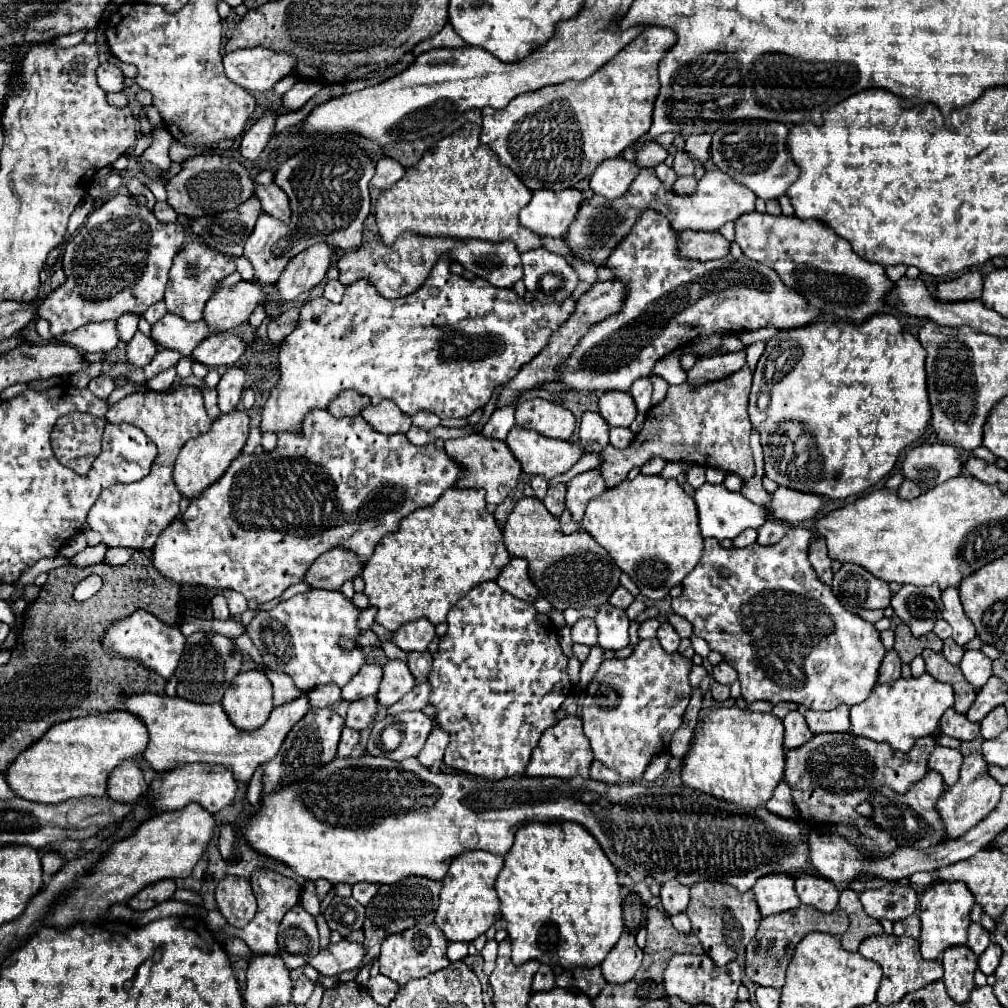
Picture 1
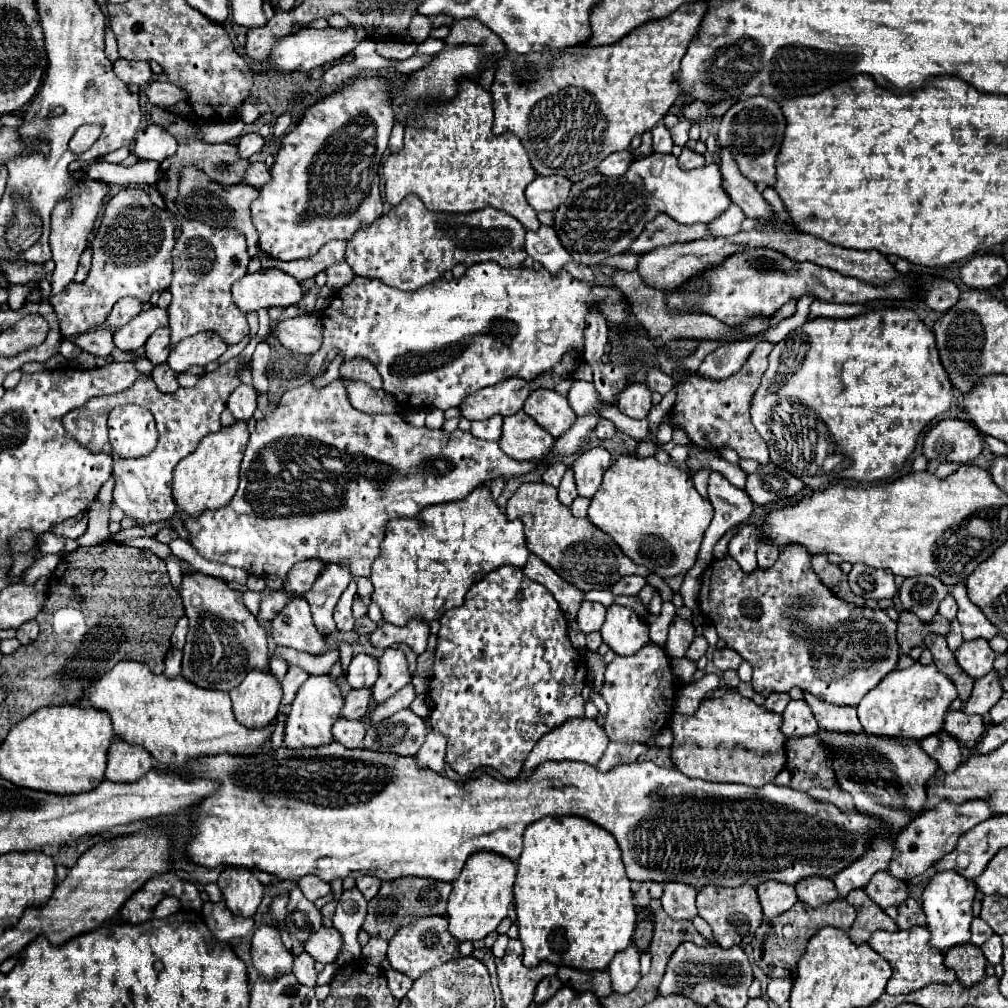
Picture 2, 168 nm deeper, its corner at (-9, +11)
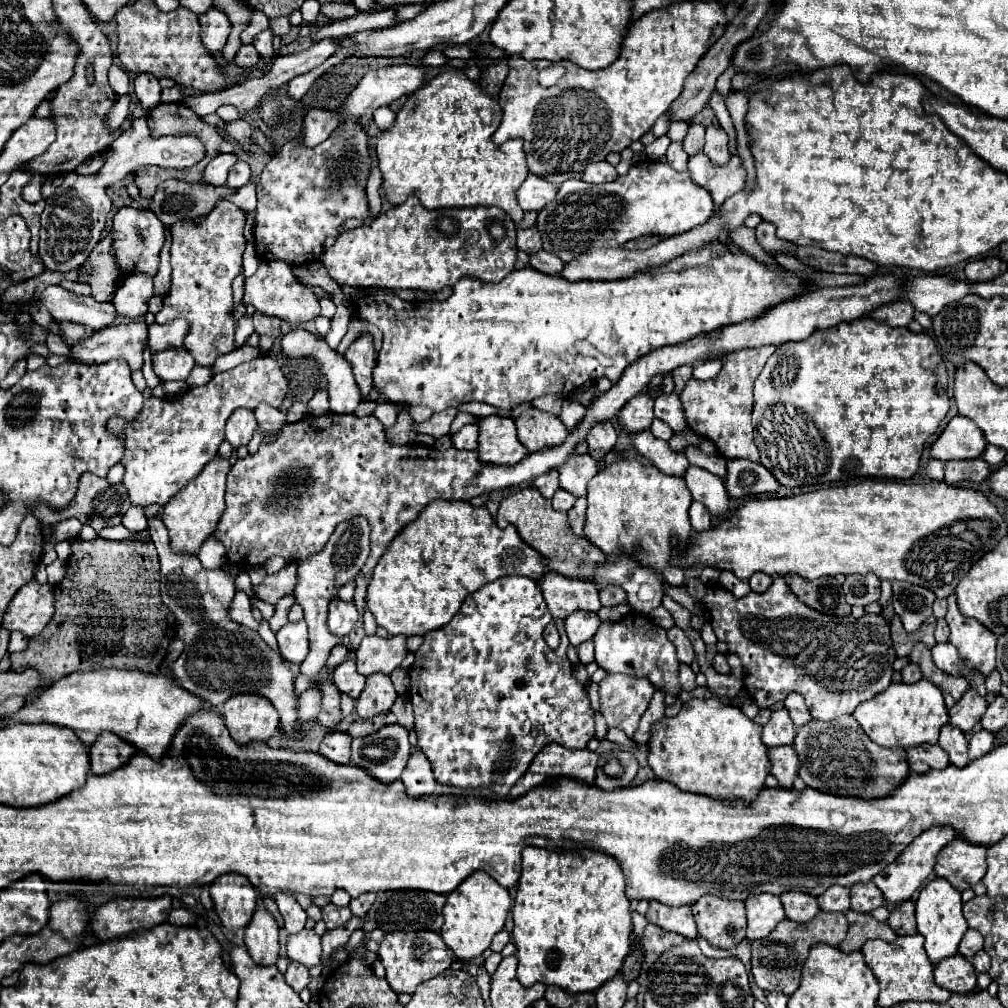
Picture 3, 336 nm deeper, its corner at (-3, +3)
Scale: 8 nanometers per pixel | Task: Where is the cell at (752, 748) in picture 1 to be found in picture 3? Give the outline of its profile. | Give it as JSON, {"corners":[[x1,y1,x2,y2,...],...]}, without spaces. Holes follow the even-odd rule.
{"corners":[[693,698,683,704,681,712,673,718,663,718,651,726,649,738,649,766,659,780,679,786,683,792,711,796,715,800,743,800,751,802,769,774,767,746,761,742,761,726,749,720,737,706,723,704,719,698,699,700]]}

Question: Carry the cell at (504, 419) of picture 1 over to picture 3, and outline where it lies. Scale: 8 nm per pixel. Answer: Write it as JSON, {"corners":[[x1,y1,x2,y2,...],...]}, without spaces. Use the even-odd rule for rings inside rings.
{"corners":[[467,424,467,426,463,426,459,432,455,432,455,434,451,436,453,448,457,448,457,450,475,450,477,434,479,434,477,424]]}

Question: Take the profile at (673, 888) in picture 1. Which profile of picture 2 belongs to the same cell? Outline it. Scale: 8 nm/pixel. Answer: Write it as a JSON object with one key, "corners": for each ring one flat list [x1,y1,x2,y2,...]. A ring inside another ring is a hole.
{"corners":[[665,882,665,892,661,896,661,904,671,918,693,920,697,914,695,894,697,894,697,890,691,884]]}

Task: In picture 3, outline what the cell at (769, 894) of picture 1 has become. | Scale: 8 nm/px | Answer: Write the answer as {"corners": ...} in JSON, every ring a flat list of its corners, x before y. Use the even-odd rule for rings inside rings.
{"corners":[[759,894,745,900,747,908,747,940,755,942,767,938,767,934,785,918,779,896]]}

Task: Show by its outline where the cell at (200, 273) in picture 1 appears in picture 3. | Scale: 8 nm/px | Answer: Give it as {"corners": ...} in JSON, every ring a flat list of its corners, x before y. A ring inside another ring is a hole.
{"corners":[[221,200,215,206,215,210,207,218,203,218,203,226,199,226,199,230,183,230,181,222,171,228,171,232,175,234,173,242,171,242,173,278,171,278,169,292,163,298,163,308,155,316,155,322,163,324,163,322,171,322,173,318,187,318,191,328,187,332,185,348,193,356,199,356,201,366,213,366,213,362,219,356,229,354,231,350,235,350,235,344,233,344,235,320,231,318,231,312,233,312,231,282,243,268,243,262,241,262,241,256,243,256,243,250,245,250,243,226,245,226,245,212,241,208,237,208,235,204,231,204,229,200]]}

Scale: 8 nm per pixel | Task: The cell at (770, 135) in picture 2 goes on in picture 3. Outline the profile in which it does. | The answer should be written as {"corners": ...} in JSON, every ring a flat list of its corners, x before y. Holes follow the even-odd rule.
{"corners":[[697,152,695,156,689,156,687,170,697,186,709,190,715,206,721,206,729,196,737,194,743,188,747,176,737,154,731,156,725,166,717,166,703,152]]}

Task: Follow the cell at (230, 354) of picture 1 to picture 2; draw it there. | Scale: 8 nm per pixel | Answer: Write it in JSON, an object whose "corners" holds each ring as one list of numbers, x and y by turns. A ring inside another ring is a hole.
{"corners":[[199,332,191,338,185,338,171,350,169,366,175,372,185,372,189,366,205,366,217,360,227,350,227,342,213,332]]}

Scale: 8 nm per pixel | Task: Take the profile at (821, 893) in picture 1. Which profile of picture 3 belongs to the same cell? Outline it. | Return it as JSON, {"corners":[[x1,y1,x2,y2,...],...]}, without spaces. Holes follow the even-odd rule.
{"corners":[[797,890,785,892,781,896,781,904,785,908,785,916,799,924,809,922,819,912,817,898,811,894,805,894,805,892,797,892]]}

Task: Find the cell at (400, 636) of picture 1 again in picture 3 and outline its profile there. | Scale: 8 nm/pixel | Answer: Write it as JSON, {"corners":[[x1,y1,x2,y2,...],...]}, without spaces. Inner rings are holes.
{"corners":[[365,636,361,646,357,648,357,672,363,676,371,676,375,672,391,674,407,656,405,636]]}

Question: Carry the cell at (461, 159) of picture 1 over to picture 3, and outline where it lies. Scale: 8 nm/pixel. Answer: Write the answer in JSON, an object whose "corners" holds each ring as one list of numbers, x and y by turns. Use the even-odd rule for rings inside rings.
{"corners":[[461,70,443,72,411,94,395,116,391,128,383,130,377,142,379,168,383,172,383,192,391,204,401,204,409,196,417,196,425,208,465,208,465,206,499,206,515,222,523,220,523,210,517,206,515,190,527,178,527,162,523,152,523,140,515,138,505,144,495,144,491,136,499,128,501,110,495,96,487,94,465,76]]}

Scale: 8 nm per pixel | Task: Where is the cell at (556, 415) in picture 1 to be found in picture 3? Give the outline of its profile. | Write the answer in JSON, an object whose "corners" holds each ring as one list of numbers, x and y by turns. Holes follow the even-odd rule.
{"corners":[[527,408,519,418,515,418,517,436,521,444,531,452,539,452,543,448,555,448,567,438,567,428,563,422,547,412,537,408]]}

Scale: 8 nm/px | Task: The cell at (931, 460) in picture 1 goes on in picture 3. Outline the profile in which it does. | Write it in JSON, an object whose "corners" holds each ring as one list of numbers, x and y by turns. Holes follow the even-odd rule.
{"corners":[[955,416,949,420,943,434,931,446,931,458,943,460,943,462,979,458,985,446,987,442,981,428,965,416]]}

